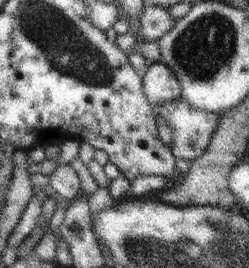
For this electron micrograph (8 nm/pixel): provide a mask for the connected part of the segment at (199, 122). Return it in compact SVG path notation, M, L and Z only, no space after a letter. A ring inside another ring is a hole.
M183 97L168 100L162 105L155 105L154 113L157 116L157 121L163 119L171 127L172 140L170 143L170 151L175 155L175 158L181 158L181 160L188 162L199 158L204 152L204 149L209 146L213 133L217 129L219 118L222 116L219 113L210 113L206 110L198 109L192 104L187 103Z

